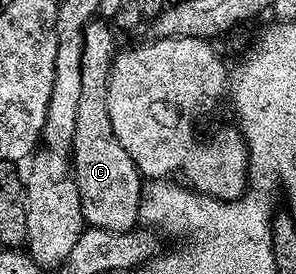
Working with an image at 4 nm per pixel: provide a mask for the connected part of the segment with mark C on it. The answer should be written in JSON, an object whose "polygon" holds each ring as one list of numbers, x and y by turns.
{"polygon":[[93,18,84,30,82,42,82,94,79,95,78,112,70,156,76,167,74,179,82,202,85,225,111,232,130,232,140,220,142,177,136,163,122,150,122,142,114,138,106,94,110,86,112,61,116,59,118,45,112,37,113,29,100,18]]}

